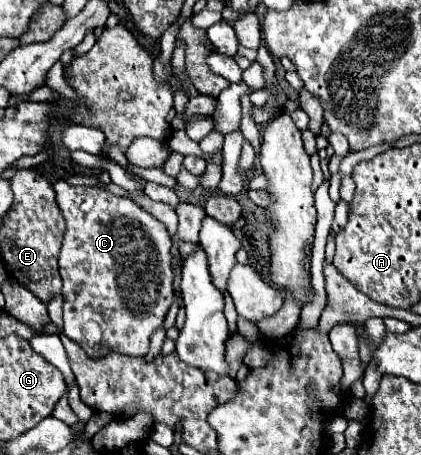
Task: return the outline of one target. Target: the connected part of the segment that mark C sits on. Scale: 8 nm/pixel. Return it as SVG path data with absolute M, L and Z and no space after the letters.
M60 179L53 184L56 201L64 219L66 231L60 251L60 275L64 295L64 329L62 333L78 341L90 357L120 351L124 355L146 355L148 339L162 325L168 307L172 305L172 267L170 267L170 235L156 217L138 207L132 199L116 197L98 186L71 186Z

